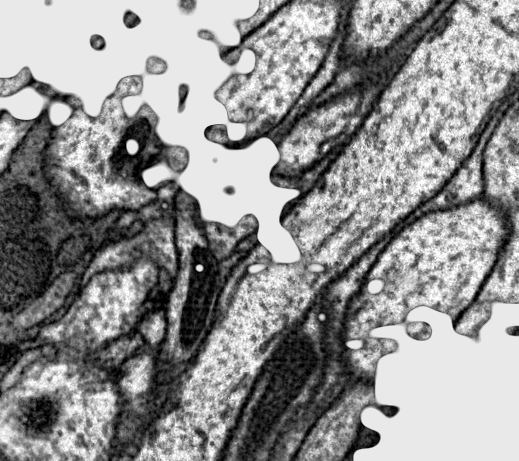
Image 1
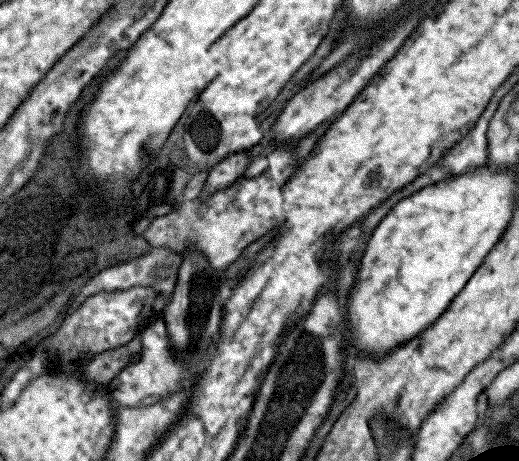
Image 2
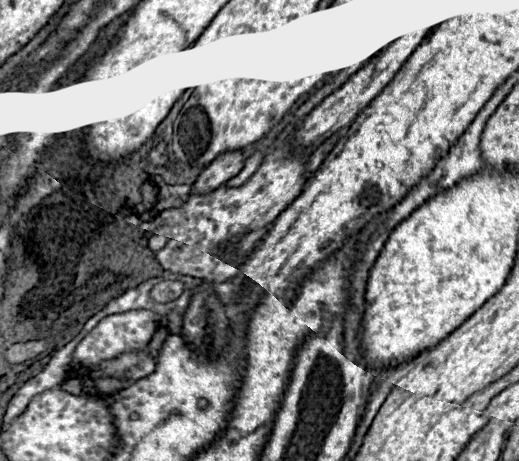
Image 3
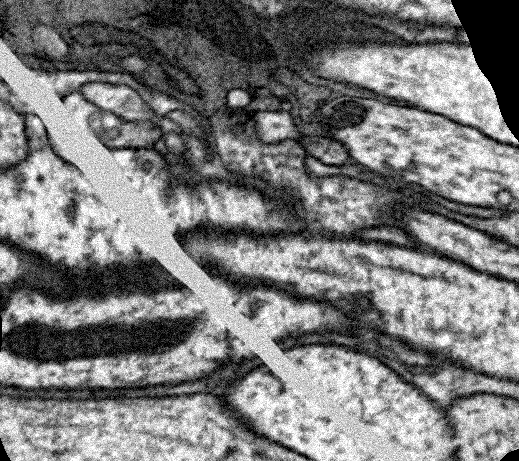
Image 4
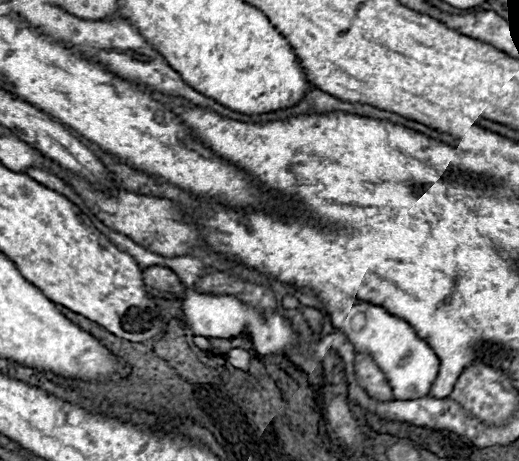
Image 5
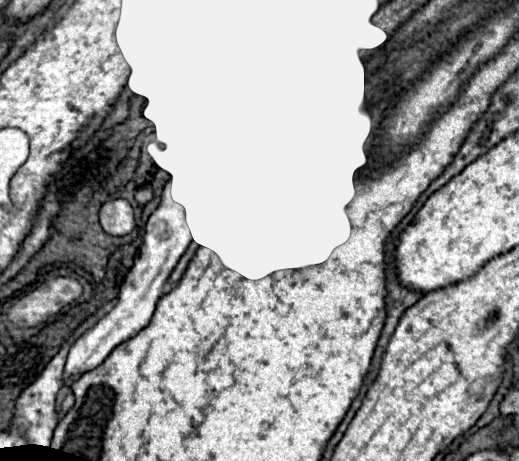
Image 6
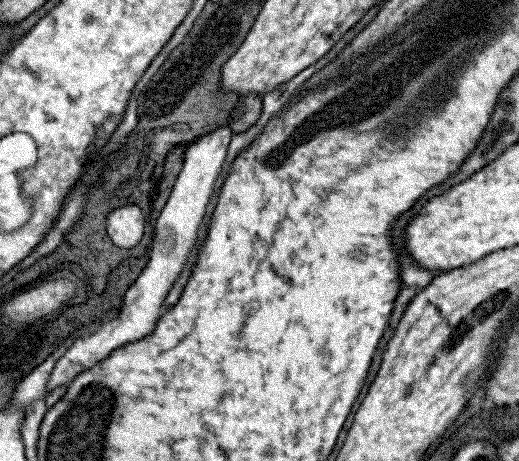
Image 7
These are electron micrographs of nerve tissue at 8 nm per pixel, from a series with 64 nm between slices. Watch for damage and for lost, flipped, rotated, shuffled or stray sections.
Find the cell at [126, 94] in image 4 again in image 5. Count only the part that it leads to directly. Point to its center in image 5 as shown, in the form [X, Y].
[369, 377]

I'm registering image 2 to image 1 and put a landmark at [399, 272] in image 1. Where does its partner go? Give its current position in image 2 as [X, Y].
[391, 254]

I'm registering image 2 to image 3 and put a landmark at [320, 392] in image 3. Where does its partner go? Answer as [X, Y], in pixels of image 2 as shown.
[302, 365]

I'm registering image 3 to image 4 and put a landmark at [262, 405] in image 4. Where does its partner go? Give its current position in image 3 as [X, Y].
[415, 316]

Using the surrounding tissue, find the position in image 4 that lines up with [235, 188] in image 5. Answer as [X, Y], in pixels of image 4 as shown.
[300, 266]

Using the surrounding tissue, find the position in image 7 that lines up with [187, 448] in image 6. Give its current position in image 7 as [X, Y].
[205, 455]

